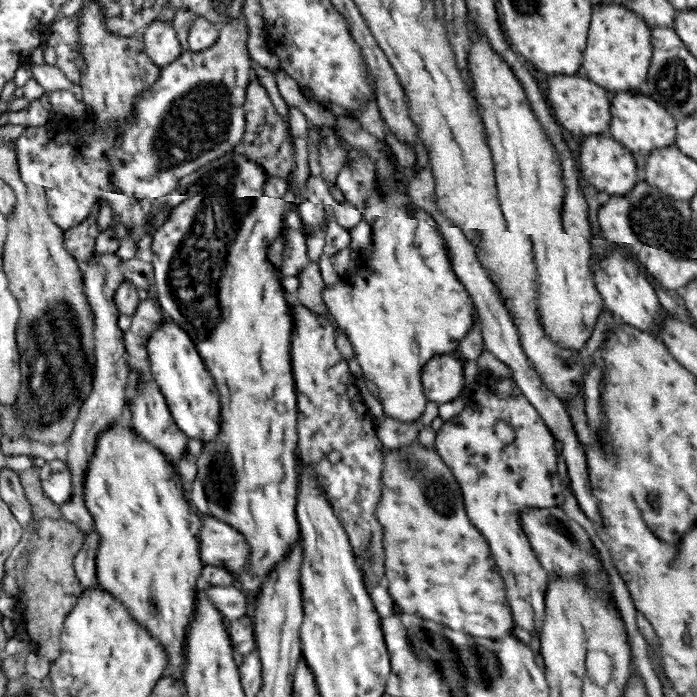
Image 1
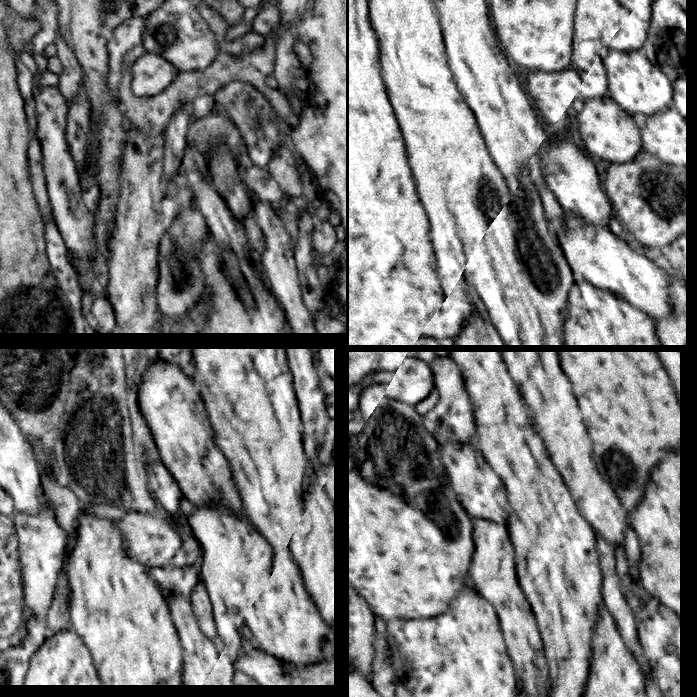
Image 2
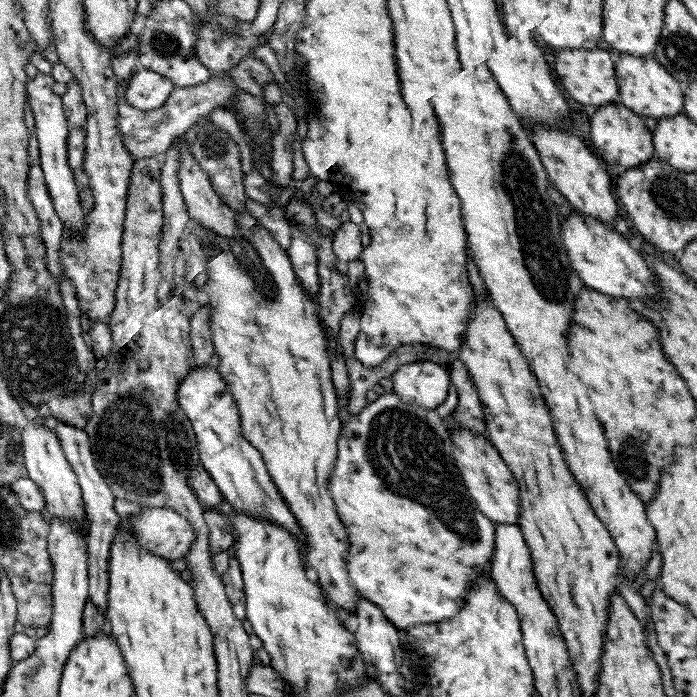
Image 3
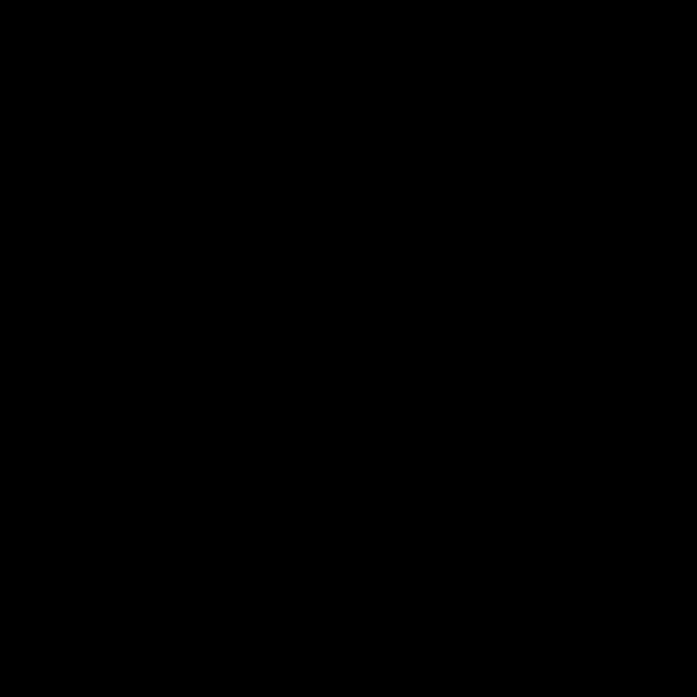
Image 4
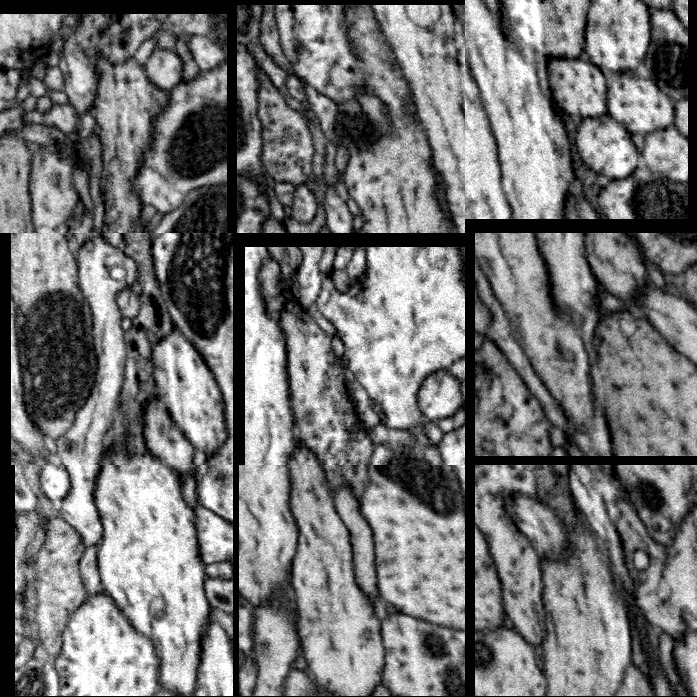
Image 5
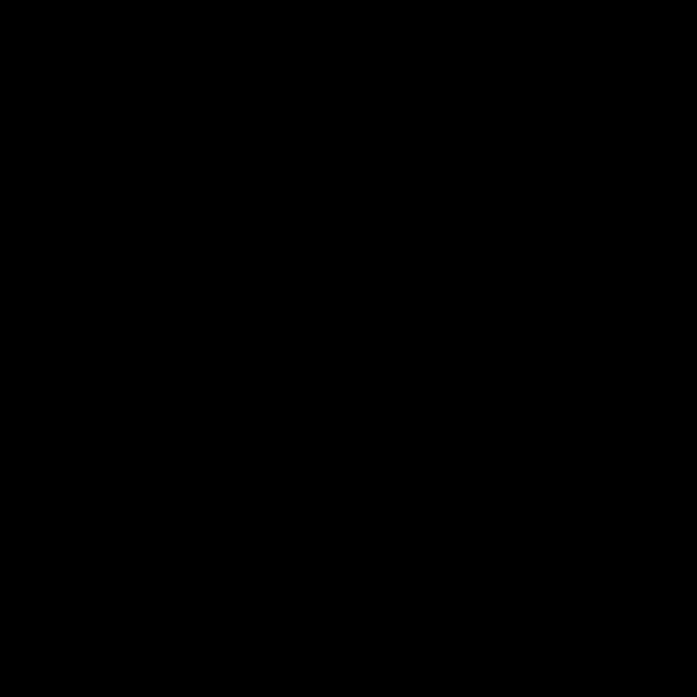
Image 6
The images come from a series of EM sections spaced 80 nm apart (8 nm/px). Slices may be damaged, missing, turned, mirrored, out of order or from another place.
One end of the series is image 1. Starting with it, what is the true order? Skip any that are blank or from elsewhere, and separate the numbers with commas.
1, 5, 2, 3

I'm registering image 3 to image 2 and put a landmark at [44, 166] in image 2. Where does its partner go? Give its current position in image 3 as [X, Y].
[45, 175]

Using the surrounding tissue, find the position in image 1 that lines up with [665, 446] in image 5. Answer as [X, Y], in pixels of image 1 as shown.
[666, 457]

